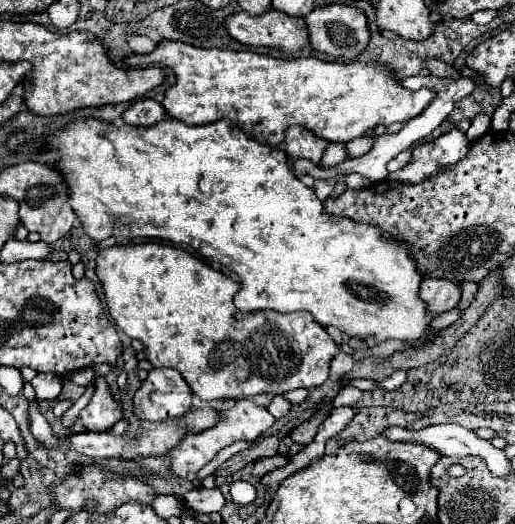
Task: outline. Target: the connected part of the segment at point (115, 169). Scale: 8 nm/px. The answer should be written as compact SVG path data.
M76 119L72 121L64 131L58 131L52 141L50 149L58 149L62 157L56 161L56 167L64 173L68 187L70 187L70 205L76 209L78 219L84 225L84 231L92 239L106 239L106 237L122 237L122 239L134 239L134 237L154 237L154 239L166 239L172 243L186 243L192 249L196 249L200 255L206 255L208 259L218 261L220 265L228 267L232 273L240 279L240 291L234 299L236 307L242 311L258 311L258 309L274 309L274 311L308 311L314 315L318 323L324 327L338 327L342 333L358 339L372 339L374 343L382 343L386 339L398 339L404 343L410 343L414 349L420 349L428 341L434 341L440 337L440 331L430 327L432 313L428 311L428 305L420 299L418 289L422 281L422 273L418 271L416 261L410 257L410 247L398 239L392 239L390 235L384 235L374 225L362 225L356 221L350 221L348 217L336 217L328 215L322 209L320 199L316 197L312 187L306 187L290 169L288 157L284 151L274 149L270 145L260 145L258 141L246 137L242 131L236 129L236 125L230 125L230 121L218 121L216 125L202 125L202 127L188 127L186 123L178 119L168 119L152 127L130 127L122 125L116 129L114 125L106 125L94 119Z

